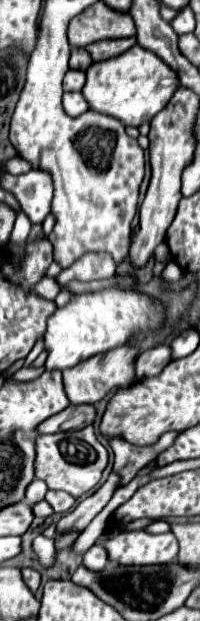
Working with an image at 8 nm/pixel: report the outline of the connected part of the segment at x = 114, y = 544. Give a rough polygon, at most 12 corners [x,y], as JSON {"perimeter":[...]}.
{"perimeter":[[120,532],[102,542],[120,564],[170,564],[172,532]]}

